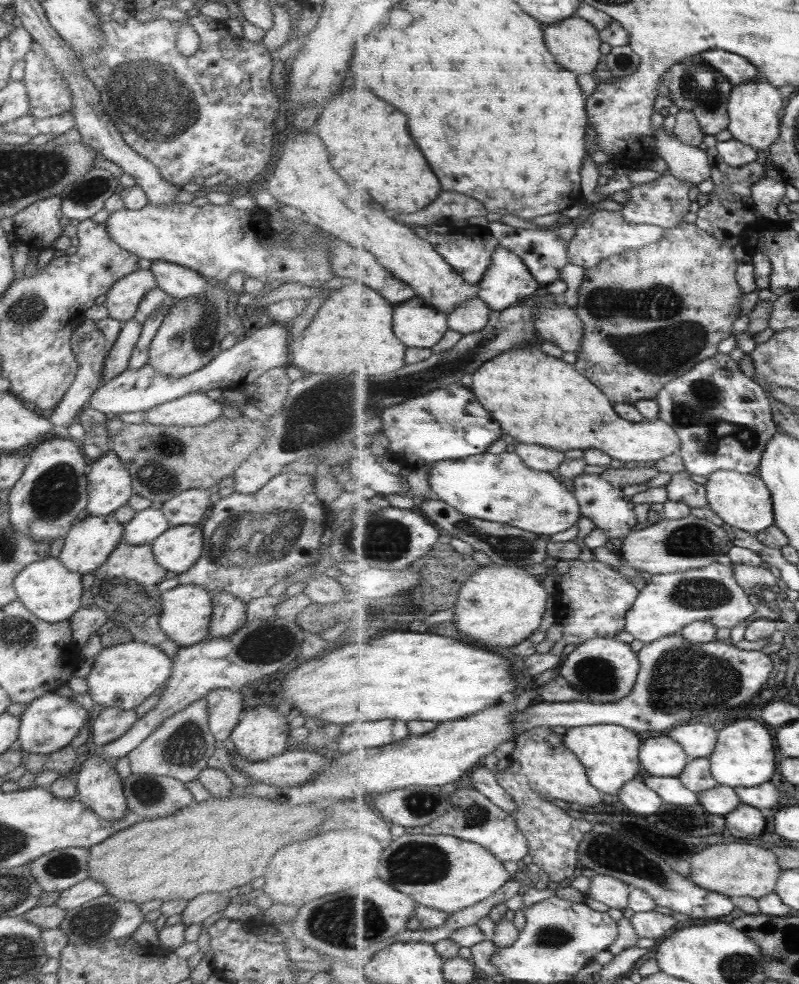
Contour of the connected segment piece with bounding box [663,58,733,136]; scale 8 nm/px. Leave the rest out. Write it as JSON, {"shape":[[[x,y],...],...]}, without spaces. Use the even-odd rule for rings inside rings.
{"shape":[[[690,59],[676,64],[671,67],[667,74],[663,74],[663,83],[669,90],[669,98],[672,100],[673,106],[677,106],[680,110],[693,111],[706,134],[719,134],[730,126],[730,116],[728,115],[728,106],[730,103],[730,94],[733,90],[733,85],[727,77],[717,70],[709,70],[715,76],[715,84],[703,84],[699,86],[693,78],[693,68],[689,66]]]}

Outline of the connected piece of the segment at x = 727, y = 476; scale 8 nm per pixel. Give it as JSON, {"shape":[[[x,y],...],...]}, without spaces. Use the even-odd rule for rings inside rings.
{"shape":[[[718,470],[707,476],[707,500],[710,508],[733,528],[747,532],[767,530],[775,524],[774,500],[758,473],[743,474],[736,470]]]}

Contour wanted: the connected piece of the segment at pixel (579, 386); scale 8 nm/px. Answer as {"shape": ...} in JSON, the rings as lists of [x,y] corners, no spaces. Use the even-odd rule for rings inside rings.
{"shape":[[[539,346],[513,348],[509,352],[503,352],[503,356],[497,356],[495,360],[483,364],[479,372],[474,372],[471,389],[479,396],[479,402],[499,420],[499,424],[503,424],[503,430],[519,442],[540,444],[560,451],[598,448],[626,465],[642,465],[653,460],[656,463],[663,457],[679,454],[682,441],[673,426],[661,419],[640,423],[625,420],[615,412],[610,397],[575,368],[574,364],[567,364],[561,358],[547,356]]]}

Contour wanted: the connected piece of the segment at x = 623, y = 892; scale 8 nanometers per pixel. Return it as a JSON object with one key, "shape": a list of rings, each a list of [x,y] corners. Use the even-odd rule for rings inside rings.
{"shape":[[[599,873],[591,879],[585,896],[602,902],[608,908],[617,908],[622,911],[628,907],[631,888],[630,884],[618,878]]]}

